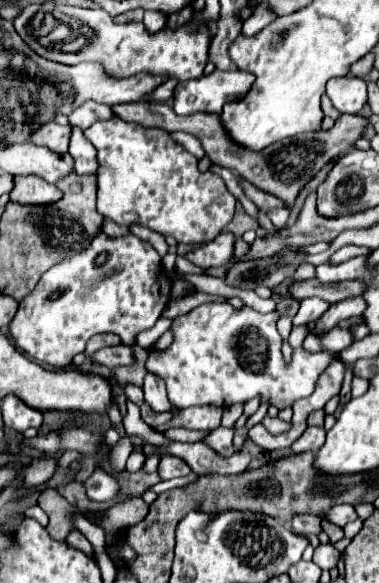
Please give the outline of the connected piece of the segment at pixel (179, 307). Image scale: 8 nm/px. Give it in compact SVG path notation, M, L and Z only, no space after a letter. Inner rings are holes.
M194 293L194 295L182 297L182 299L178 299L178 301L176 301L176 299L170 301L170 303L166 305L166 311L164 311L162 315L174 319L174 317L178 317L178 315L182 315L182 313L186 313L186 311L198 307L198 305L203 303L218 303L218 301L224 301L224 297L214 297L214 295L206 295L206 293Z

